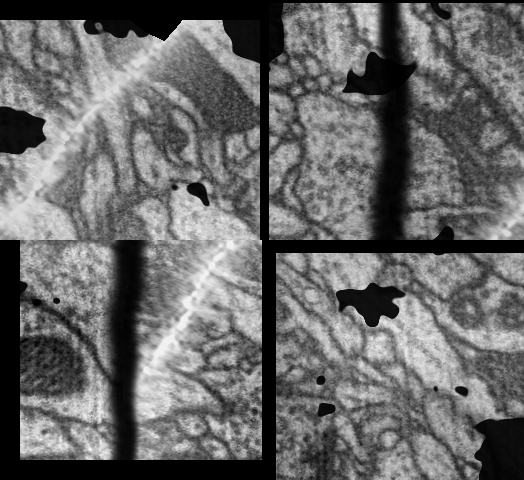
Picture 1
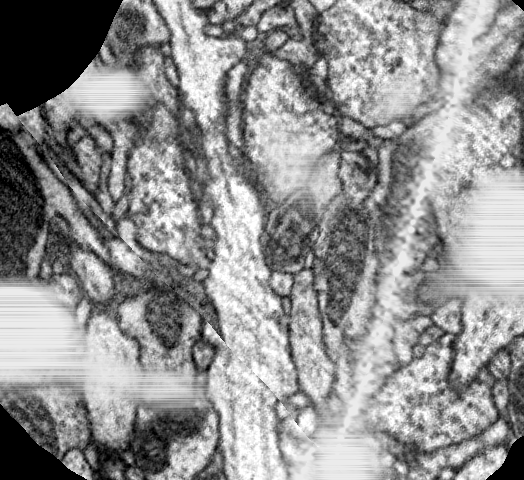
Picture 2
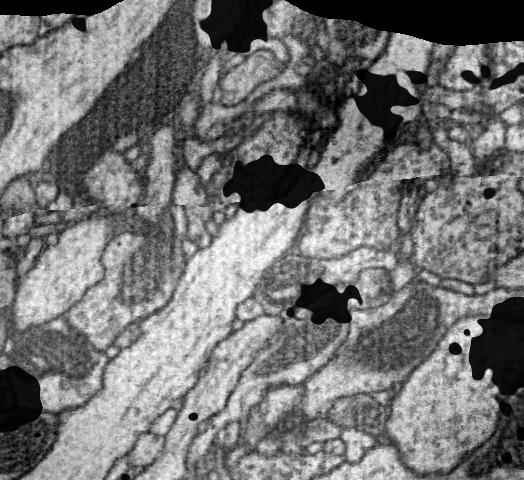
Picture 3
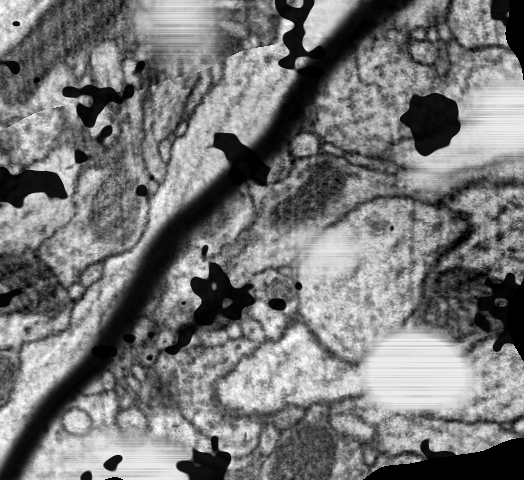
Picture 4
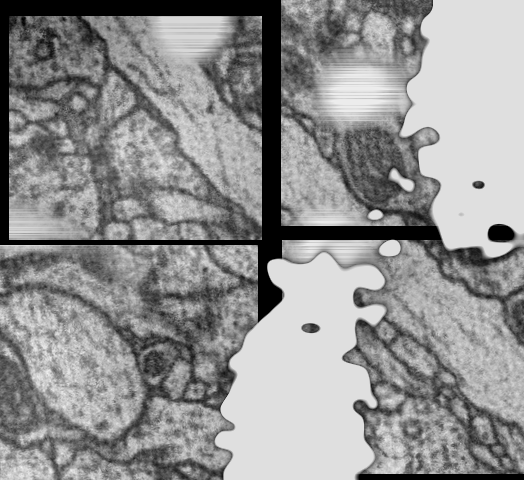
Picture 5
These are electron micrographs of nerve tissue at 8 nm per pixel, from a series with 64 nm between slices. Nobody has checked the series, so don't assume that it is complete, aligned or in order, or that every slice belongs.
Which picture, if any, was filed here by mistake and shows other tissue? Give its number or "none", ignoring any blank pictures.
none

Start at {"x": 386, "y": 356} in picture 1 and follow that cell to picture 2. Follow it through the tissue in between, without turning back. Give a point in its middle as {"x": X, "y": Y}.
{"x": 298, "y": 401}

